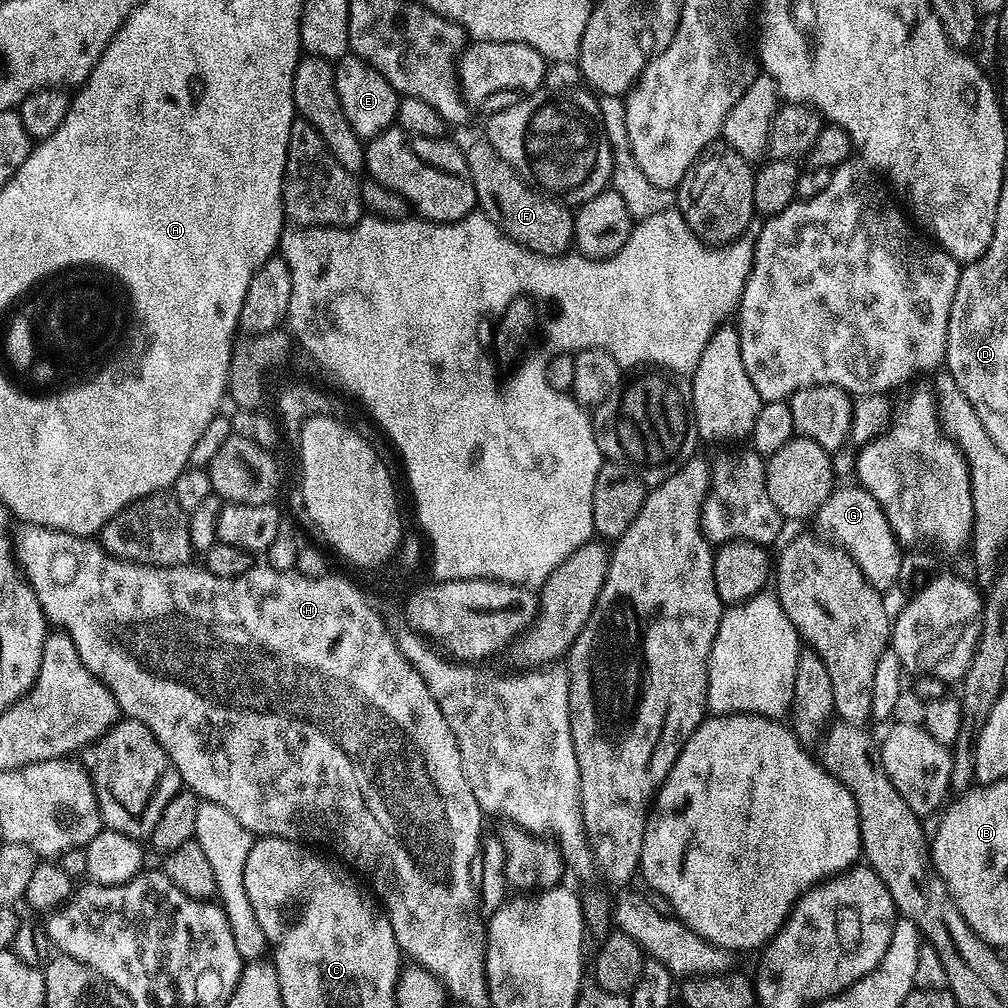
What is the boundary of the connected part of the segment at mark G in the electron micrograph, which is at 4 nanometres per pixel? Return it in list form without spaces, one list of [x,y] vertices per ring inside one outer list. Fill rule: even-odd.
[[[859,486],[833,487],[832,495],[826,498],[826,502],[822,502],[816,512],[814,523],[821,528],[819,531],[825,537],[831,538],[850,554],[858,570],[862,570],[862,574],[868,579],[868,583],[881,590],[897,587],[902,545],[896,541],[894,530],[890,530],[890,522],[882,506],[878,506],[878,498],[874,498],[874,494]]]

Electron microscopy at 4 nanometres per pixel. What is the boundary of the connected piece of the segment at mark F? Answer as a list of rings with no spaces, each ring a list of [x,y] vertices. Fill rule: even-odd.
[[[480,138],[477,144],[467,145],[466,155],[479,211],[489,216],[514,242],[543,256],[563,256],[573,247],[574,216],[565,205],[521,180],[487,139]]]

